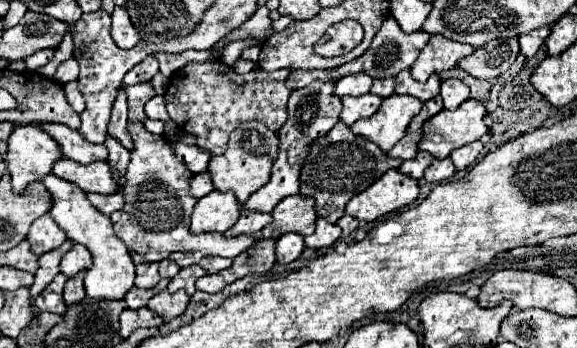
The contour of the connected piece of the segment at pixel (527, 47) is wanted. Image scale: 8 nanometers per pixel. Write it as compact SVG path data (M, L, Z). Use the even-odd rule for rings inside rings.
M539 27L523 37L519 37L519 45L521 45L521 53L525 57L533 57L537 53L537 49L543 45L545 37L549 35L549 27Z

